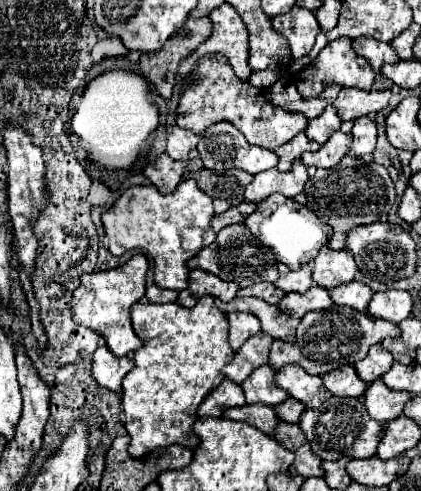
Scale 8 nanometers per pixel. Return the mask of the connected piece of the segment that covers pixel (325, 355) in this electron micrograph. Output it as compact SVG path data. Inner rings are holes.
M332 305L324 311L310 311L300 319L296 329L296 339L292 343L284 343L282 339L274 339L270 351L270 367L280 369L286 363L298 363L310 375L324 375L328 371L340 369L344 365L354 365L364 359L368 349L386 337L400 337L400 329L396 323L388 323L384 319L374 319L368 313L354 311L352 307Z

